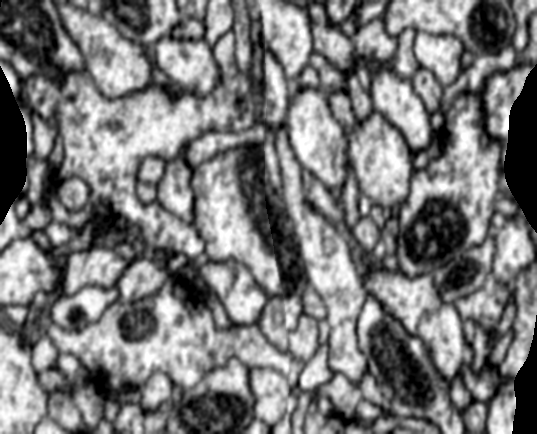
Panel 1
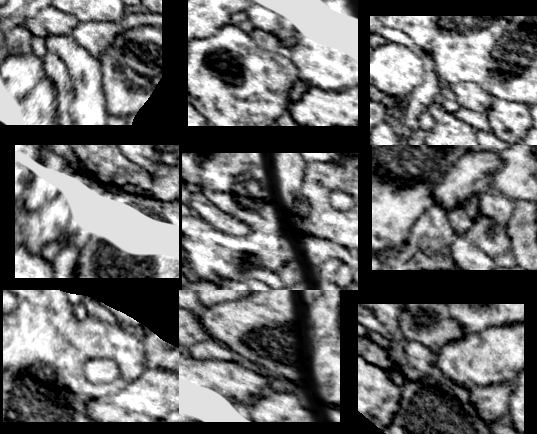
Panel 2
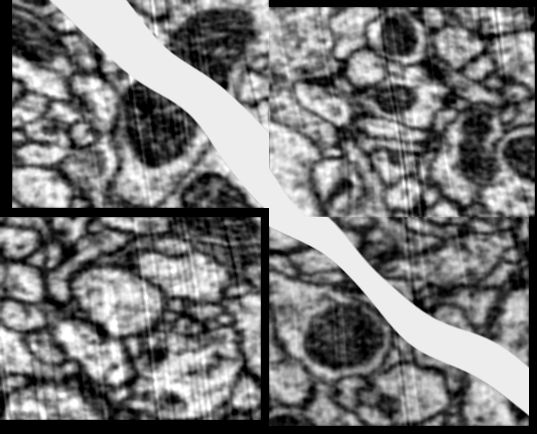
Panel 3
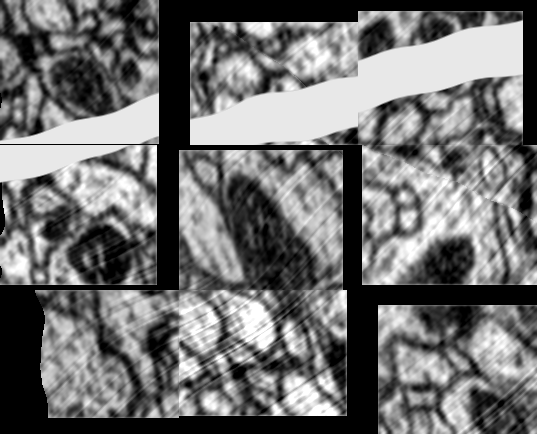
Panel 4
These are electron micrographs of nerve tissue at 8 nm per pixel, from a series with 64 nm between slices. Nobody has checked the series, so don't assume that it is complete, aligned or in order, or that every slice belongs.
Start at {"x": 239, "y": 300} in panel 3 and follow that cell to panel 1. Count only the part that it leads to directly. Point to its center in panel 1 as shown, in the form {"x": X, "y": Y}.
{"x": 414, "y": 303}

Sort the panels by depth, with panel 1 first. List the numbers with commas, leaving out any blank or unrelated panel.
1, 4, 2, 3

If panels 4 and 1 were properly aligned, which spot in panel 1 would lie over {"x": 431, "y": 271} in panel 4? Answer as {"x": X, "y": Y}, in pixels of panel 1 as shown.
{"x": 137, "y": 121}

